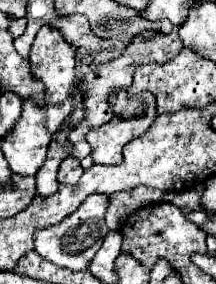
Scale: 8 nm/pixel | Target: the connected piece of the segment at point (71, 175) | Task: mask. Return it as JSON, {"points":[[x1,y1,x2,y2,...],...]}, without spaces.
{"points":[[68,157,60,165,58,171,58,181,60,183,75,185,82,176,84,169,80,164,80,160]]}

